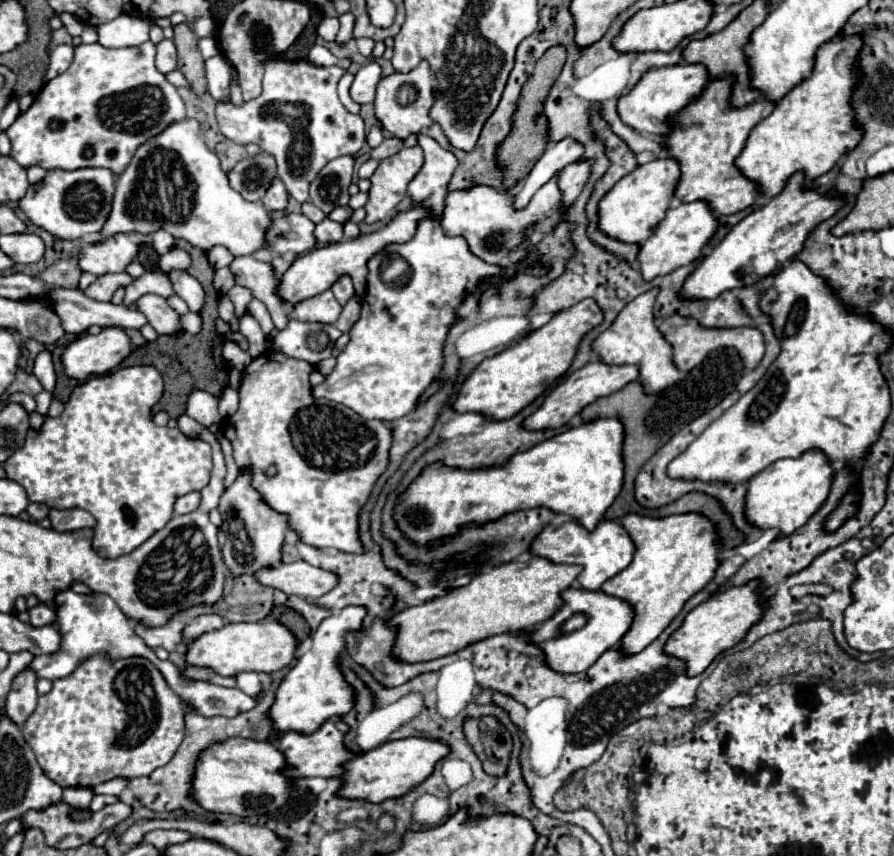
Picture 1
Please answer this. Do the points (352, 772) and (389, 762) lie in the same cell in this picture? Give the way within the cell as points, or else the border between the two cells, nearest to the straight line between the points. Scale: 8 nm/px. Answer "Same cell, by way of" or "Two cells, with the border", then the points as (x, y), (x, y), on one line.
Same cell, by way of (375, 770)

